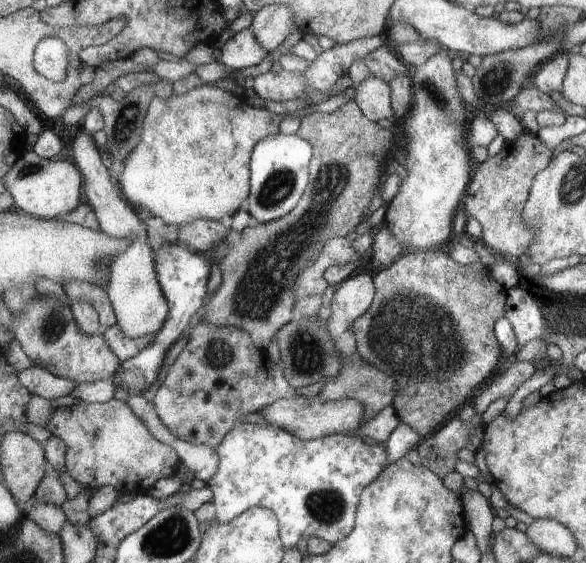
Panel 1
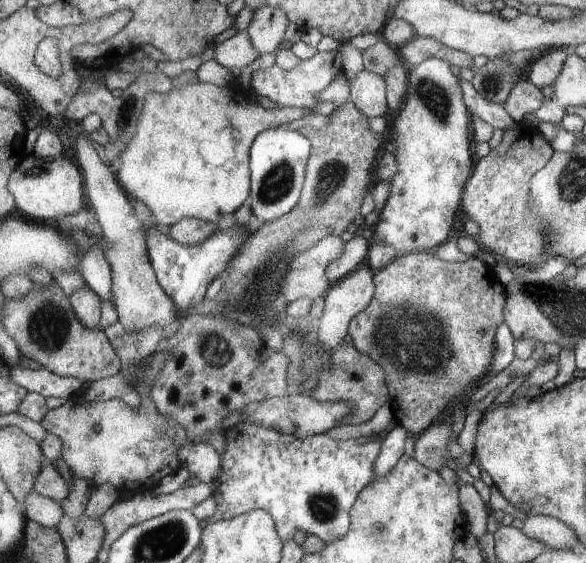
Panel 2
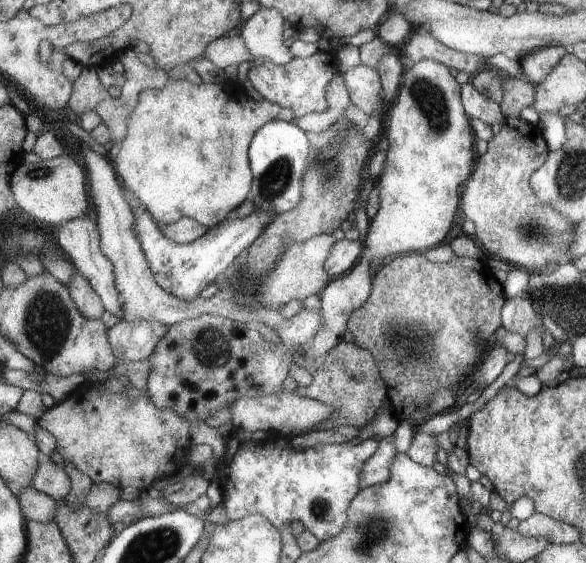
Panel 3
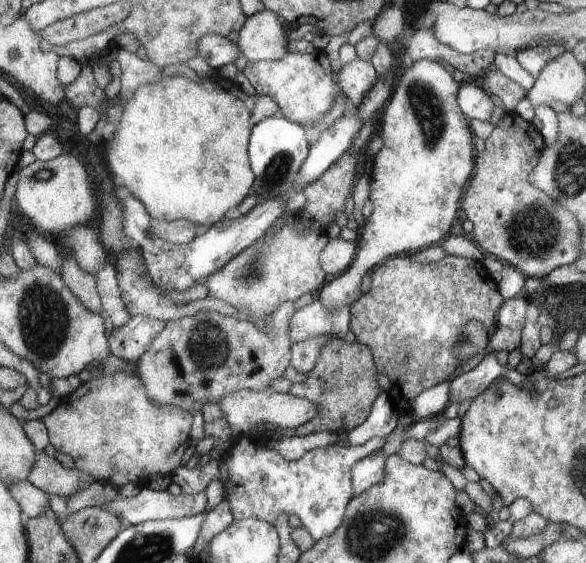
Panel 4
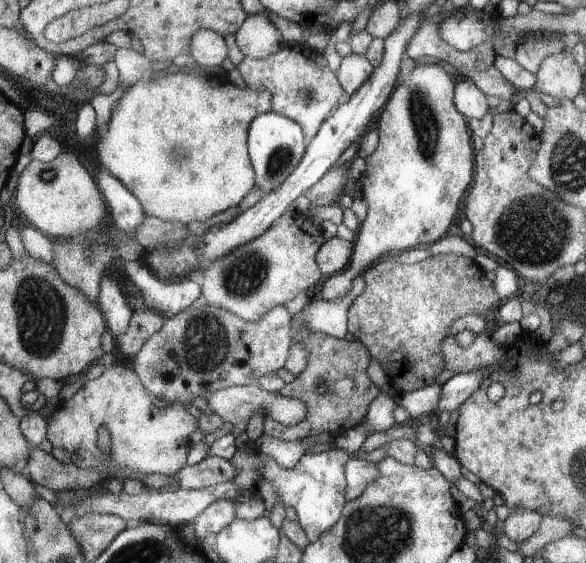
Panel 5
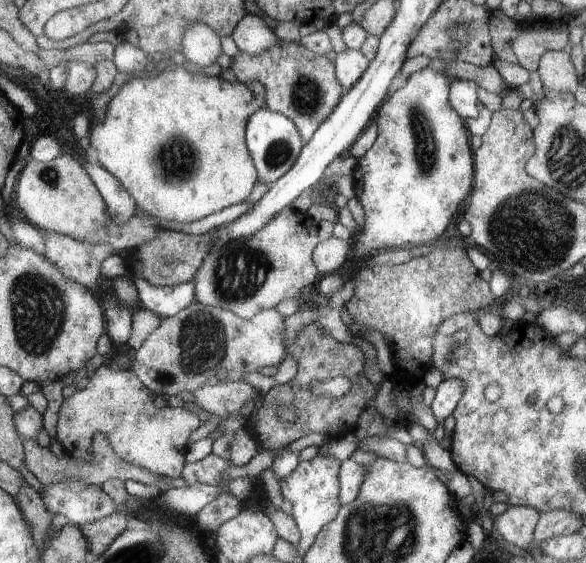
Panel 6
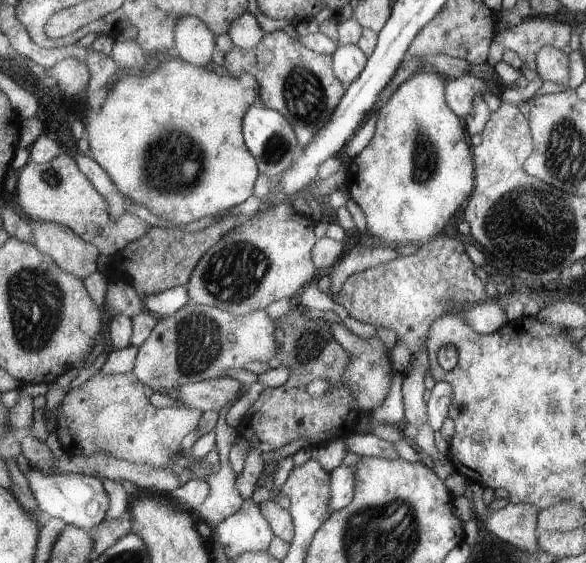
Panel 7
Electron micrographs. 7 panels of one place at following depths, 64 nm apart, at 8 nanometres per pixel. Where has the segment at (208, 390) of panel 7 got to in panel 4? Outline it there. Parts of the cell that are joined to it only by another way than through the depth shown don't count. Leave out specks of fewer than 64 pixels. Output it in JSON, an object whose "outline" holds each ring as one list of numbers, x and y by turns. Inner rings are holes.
{"outline":[[267,388,263,392,239,390,235,394,223,396,217,404,219,404,225,420,231,426,233,438,249,436,251,432,255,432,257,426,263,426,265,434,273,434,273,430,297,430,299,426,303,426,305,422,311,422,319,414,319,408,315,406,315,402,309,402,307,398,295,398,291,394,279,394,271,388]]}

